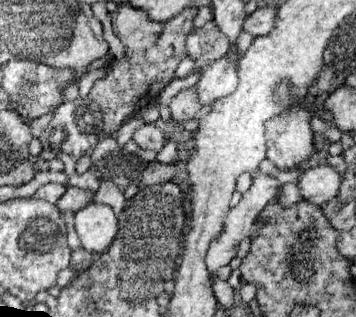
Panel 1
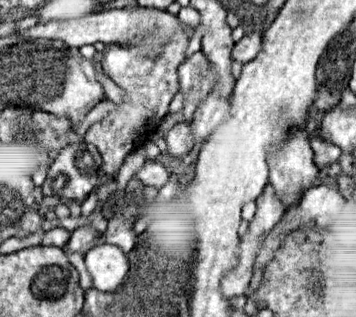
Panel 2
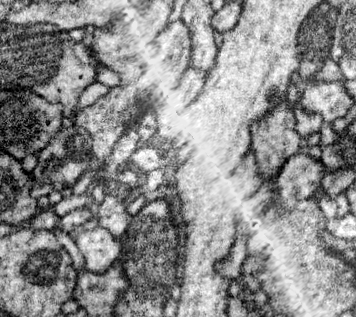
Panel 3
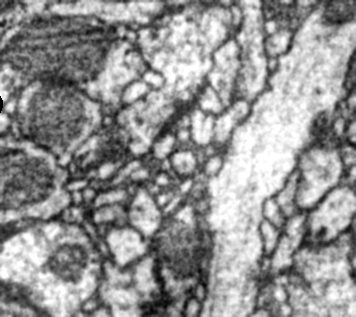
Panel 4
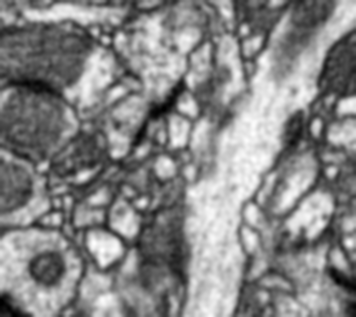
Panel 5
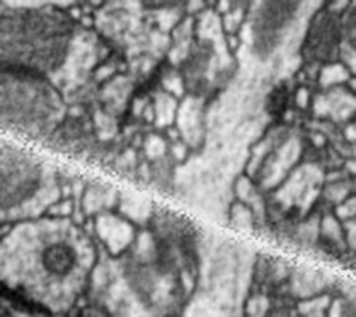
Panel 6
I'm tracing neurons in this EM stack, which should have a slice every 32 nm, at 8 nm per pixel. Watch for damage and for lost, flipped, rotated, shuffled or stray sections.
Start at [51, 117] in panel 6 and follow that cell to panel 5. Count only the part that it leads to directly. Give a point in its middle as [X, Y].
[34, 124]

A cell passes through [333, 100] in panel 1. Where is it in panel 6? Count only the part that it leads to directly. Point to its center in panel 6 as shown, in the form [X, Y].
[340, 106]

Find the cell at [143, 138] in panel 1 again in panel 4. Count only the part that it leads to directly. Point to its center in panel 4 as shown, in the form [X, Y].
[184, 161]

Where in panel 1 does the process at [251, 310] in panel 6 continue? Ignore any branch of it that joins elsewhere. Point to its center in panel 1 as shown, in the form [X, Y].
[225, 296]

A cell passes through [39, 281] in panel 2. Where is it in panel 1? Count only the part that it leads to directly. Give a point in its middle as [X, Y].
[22, 246]

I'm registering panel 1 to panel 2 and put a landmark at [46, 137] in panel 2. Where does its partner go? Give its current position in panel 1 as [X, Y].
[49, 91]

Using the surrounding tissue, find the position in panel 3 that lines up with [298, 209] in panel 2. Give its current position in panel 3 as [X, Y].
[280, 176]

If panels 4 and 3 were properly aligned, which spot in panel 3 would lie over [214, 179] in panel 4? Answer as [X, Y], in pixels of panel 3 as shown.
[181, 174]

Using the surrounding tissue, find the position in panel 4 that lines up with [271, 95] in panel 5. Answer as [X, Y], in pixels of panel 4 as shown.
[295, 95]

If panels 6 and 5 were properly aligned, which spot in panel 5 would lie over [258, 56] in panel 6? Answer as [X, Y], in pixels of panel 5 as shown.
[275, 84]

